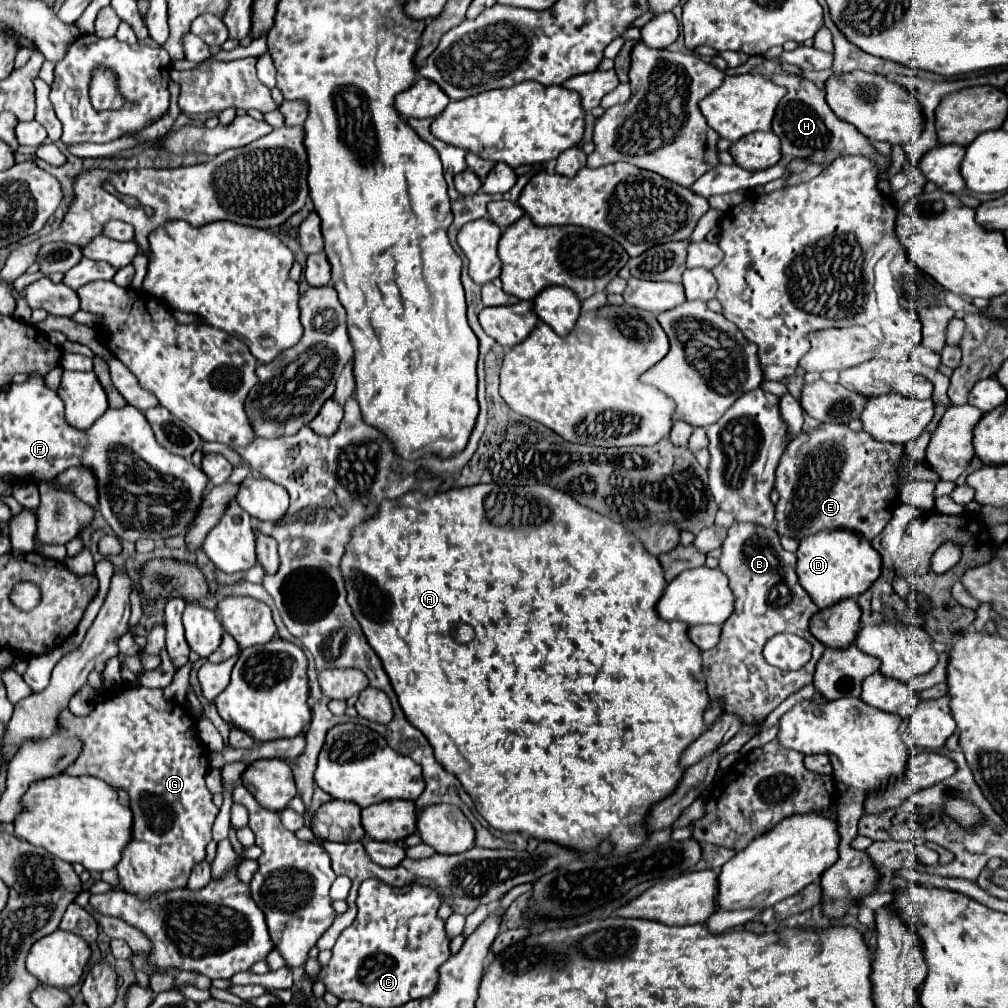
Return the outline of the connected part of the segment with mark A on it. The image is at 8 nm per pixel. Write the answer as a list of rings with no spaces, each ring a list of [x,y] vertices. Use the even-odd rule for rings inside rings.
[[[469,485],[433,497],[423,497],[423,493],[415,491],[399,499],[383,501],[375,517],[369,517],[351,531],[351,541],[347,543],[347,553],[339,569],[347,589],[347,603],[367,643],[381,659],[407,721],[427,737],[435,759],[461,781],[463,789],[475,801],[479,815],[491,827],[527,833],[539,841],[555,841],[579,853],[595,853],[605,839],[615,843],[615,853],[635,851],[645,843],[647,831],[643,829],[643,821],[647,811],[655,801],[675,791],[683,775],[679,757],[683,749],[701,735],[703,713],[709,699],[699,671],[701,651],[687,637],[689,625],[663,621],[655,611],[667,587],[663,569],[657,557],[651,557],[631,531],[547,485]],[[463,623],[471,625],[475,631],[469,643],[455,639],[455,631]]]

